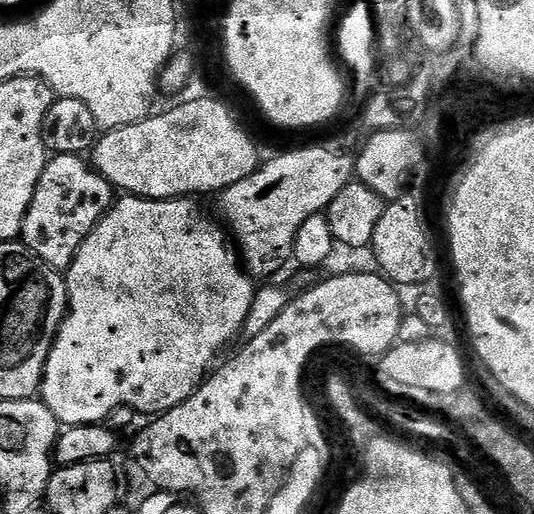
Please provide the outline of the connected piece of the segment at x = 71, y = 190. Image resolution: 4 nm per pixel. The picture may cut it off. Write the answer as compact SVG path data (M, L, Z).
M53 155L44 165L34 198L24 219L22 243L29 253L51 268L66 270L74 262L82 242L112 208L114 189L83 155Z

